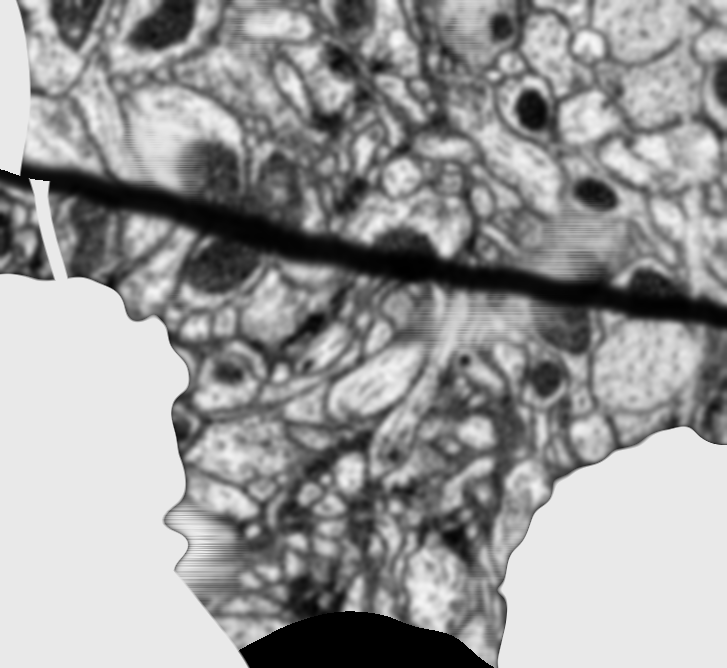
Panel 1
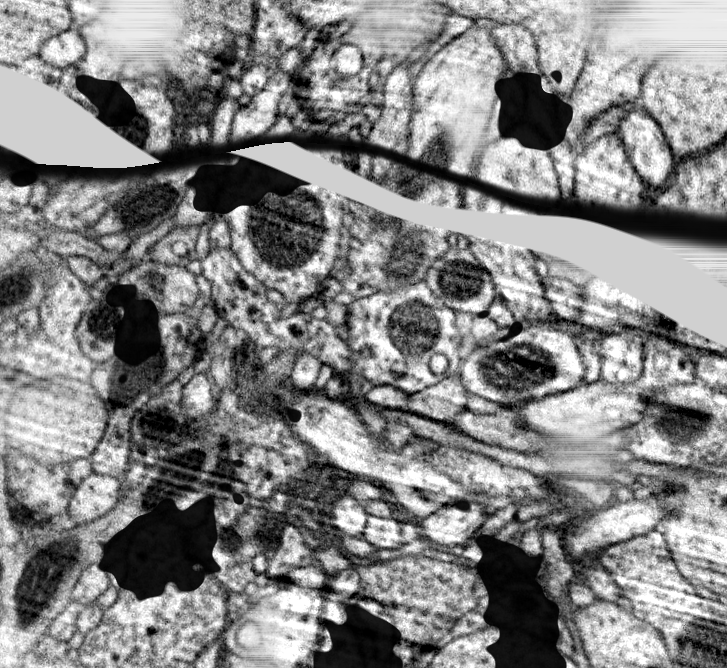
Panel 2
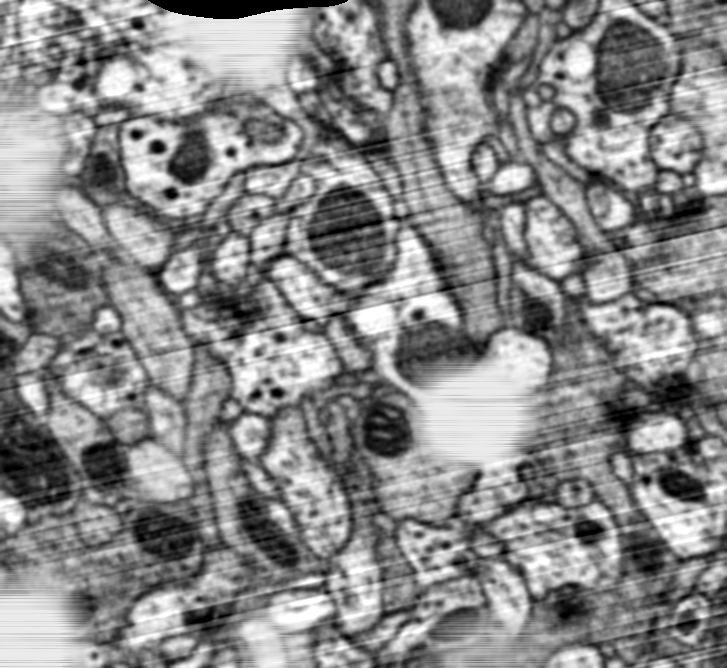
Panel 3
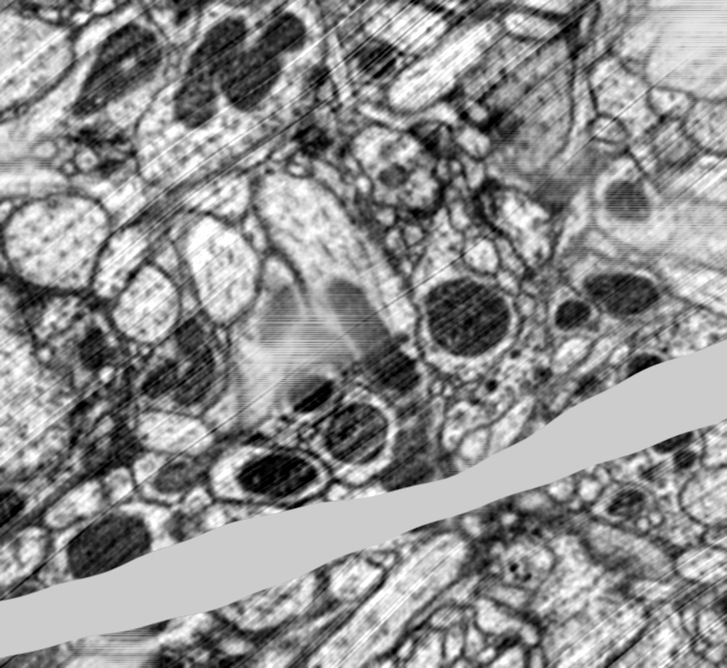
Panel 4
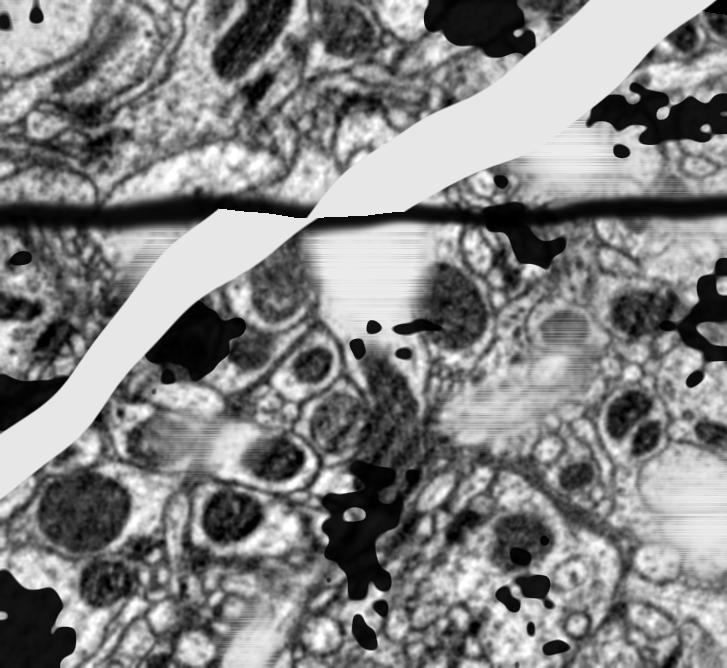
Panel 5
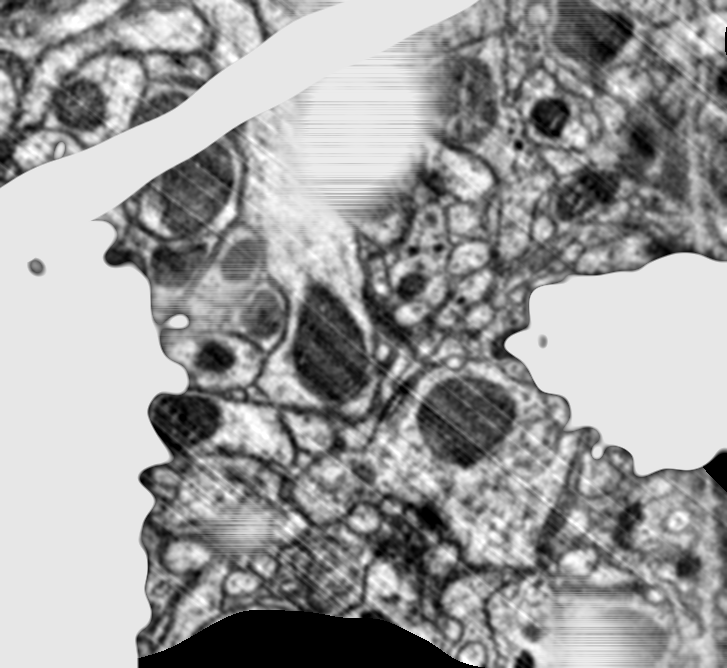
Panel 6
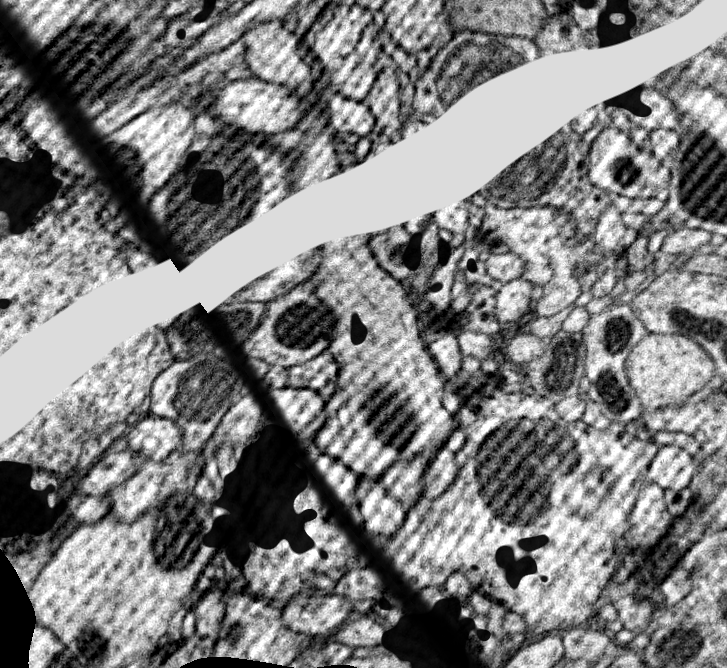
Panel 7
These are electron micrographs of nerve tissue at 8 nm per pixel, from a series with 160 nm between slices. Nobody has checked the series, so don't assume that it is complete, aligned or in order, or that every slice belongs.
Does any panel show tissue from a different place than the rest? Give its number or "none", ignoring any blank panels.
3

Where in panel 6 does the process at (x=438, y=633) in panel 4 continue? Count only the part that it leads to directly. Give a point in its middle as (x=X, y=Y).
(x=484, y=455)

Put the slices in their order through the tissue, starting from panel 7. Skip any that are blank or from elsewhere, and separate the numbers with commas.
7, 6, 5, 4, 2, 1

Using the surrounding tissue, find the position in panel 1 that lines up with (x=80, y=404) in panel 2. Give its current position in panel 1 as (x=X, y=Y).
(x=611, y=347)

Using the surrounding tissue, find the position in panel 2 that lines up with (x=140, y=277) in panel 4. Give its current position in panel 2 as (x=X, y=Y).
(x=612, y=157)

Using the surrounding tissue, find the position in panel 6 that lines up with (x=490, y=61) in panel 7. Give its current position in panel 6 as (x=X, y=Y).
(x=463, y=79)

